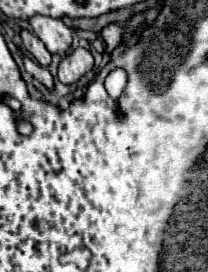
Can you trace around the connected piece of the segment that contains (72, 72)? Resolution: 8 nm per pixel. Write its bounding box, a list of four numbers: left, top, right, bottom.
[59,48,93,84]

